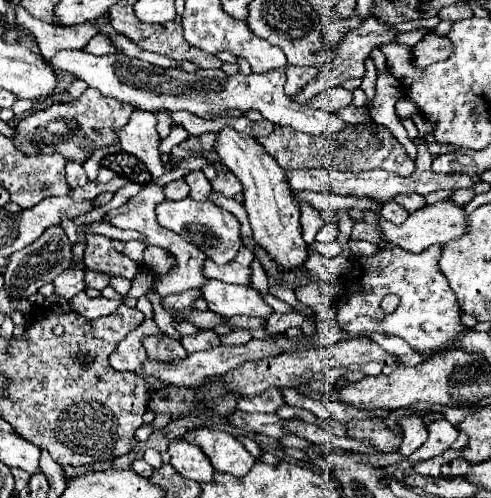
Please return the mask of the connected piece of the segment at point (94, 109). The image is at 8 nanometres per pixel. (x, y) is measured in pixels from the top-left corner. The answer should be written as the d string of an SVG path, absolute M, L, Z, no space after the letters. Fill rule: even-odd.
M87 88L79 100L73 100L69 104L53 104L47 108L41 108L21 122L15 124L15 136L11 138L15 148L23 156L33 154L61 154L67 162L79 162L85 164L89 154L93 154L97 148L107 148L113 144L119 144L119 138L115 134L117 128L123 128L129 122L133 108L129 104L119 104L115 98L103 96L95 88ZM81 140L89 140L89 148L81 148Z

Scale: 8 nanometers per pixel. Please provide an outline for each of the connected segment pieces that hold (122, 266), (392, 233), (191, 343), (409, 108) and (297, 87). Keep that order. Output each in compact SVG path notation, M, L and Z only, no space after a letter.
M95 232L87 234L85 264L87 264L87 270L103 272L111 278L127 276L127 280L131 280L139 270L139 264L113 248L111 238L107 238L103 234L95 234Z
M441 200L437 204L423 206L417 212L409 214L409 218L403 224L391 224L387 220L381 220L379 232L381 232L381 242L397 244L407 252L423 252L431 244L447 244L449 240L459 238L465 232L465 214L463 214L463 208L457 206L455 202Z
M199 330L197 334L183 336L183 338L181 338L181 344L183 344L183 348L191 354L191 352L215 348L215 346L221 344L221 340L219 340L219 334L217 334L215 330Z
M405 96L395 104L395 112L399 118L409 118L413 112L415 112L415 104L411 104L411 100L407 100Z
M293 66L293 74L291 74L291 68L287 68L287 84L285 84L285 94L287 96L295 96L301 92L301 88L311 82L313 78L317 78L317 74L309 74L305 72L307 68L301 68L301 66Z

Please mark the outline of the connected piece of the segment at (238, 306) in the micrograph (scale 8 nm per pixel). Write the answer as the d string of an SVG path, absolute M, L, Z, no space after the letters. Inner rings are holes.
M207 280L205 290L199 288L209 304L209 310L221 314L221 316L261 316L267 318L273 314L273 310L263 302L263 298L257 294L251 286L235 286L225 284L221 280Z

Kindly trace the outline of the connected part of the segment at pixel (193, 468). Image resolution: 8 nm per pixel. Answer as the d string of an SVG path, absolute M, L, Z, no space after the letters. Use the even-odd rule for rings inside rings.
M179 440L179 442L171 442L167 452L171 454L171 464L177 468L177 472L183 478L189 478L195 482L211 482L213 480L215 470L199 446Z

